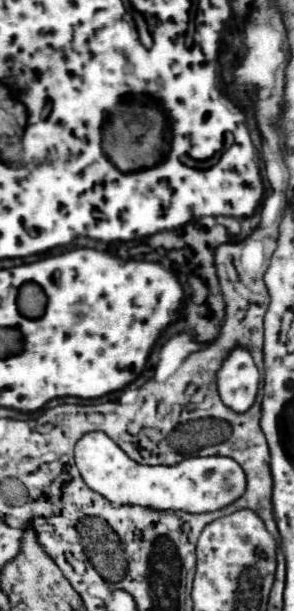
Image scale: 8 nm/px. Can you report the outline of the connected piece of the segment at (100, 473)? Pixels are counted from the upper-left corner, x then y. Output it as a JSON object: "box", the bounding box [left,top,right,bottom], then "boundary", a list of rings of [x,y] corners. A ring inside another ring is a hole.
{"box":[75,431,245,513],"boundary":[[[103,431],[85,433],[75,443],[75,463],[83,481],[115,505],[145,505],[157,511],[181,509],[189,513],[217,511],[245,491],[245,473],[229,457],[191,457],[171,467],[139,465]]]}

